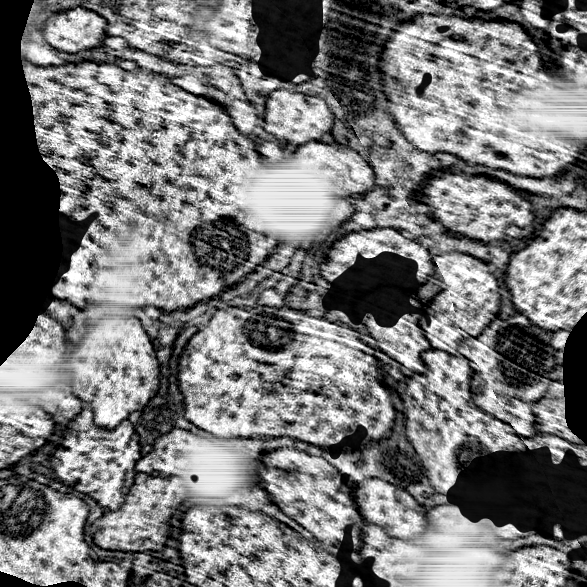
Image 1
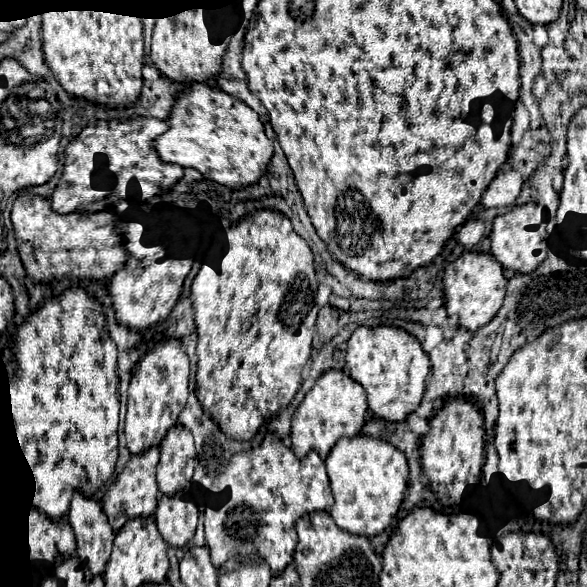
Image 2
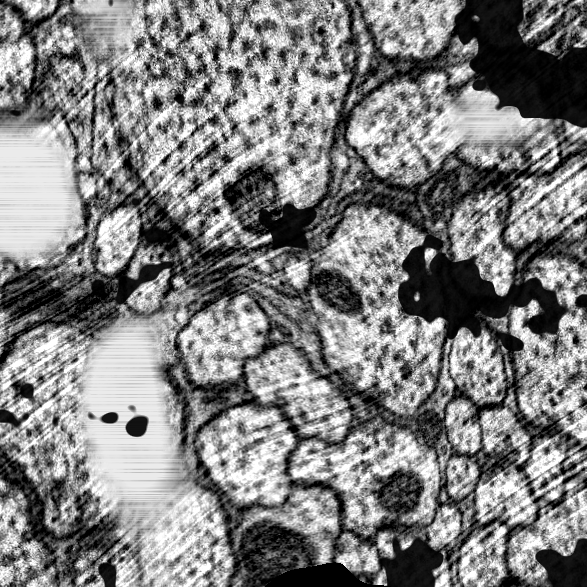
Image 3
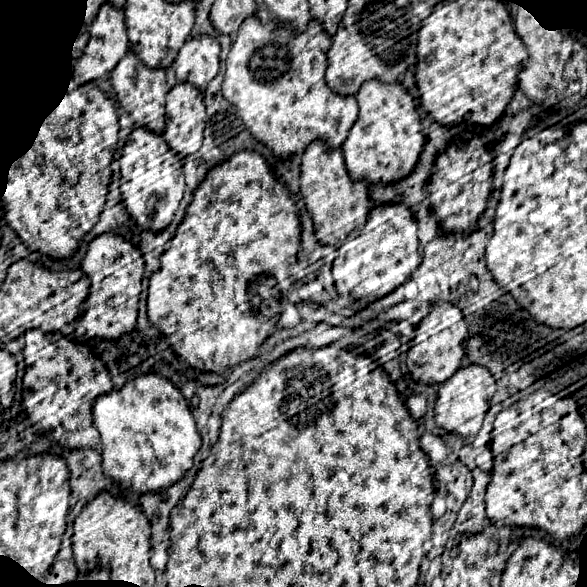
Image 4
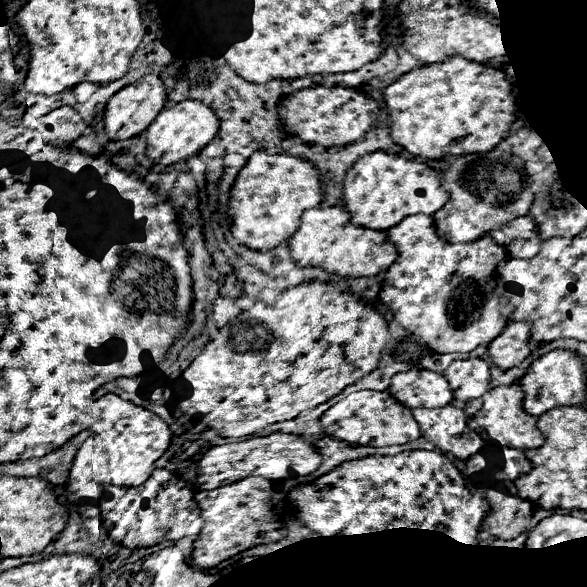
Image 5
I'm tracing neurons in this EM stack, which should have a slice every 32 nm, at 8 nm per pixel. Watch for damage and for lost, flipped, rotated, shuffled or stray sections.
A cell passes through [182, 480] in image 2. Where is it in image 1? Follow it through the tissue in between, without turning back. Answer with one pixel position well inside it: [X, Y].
[378, 502]

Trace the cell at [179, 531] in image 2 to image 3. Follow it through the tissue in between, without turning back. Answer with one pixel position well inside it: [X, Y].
[462, 473]

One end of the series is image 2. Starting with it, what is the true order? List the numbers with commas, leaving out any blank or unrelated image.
2, 1, 4, 5, 3

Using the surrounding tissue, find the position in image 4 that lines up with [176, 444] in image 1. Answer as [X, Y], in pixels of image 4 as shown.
[119, 316]

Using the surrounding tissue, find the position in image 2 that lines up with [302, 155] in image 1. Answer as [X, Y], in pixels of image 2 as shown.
[481, 261]

